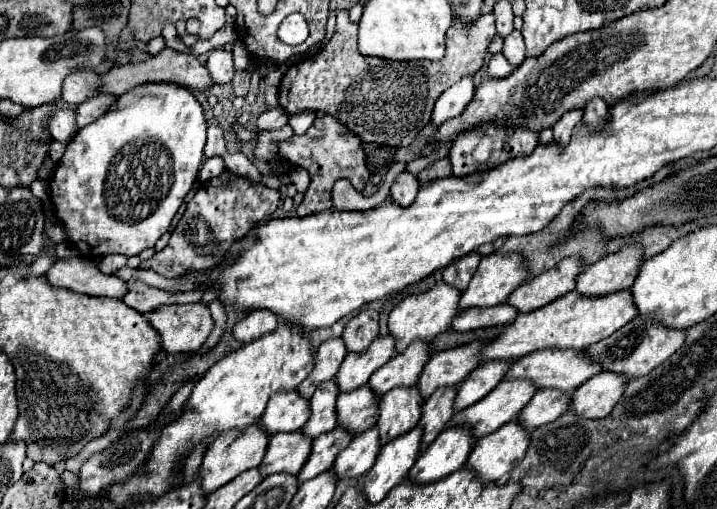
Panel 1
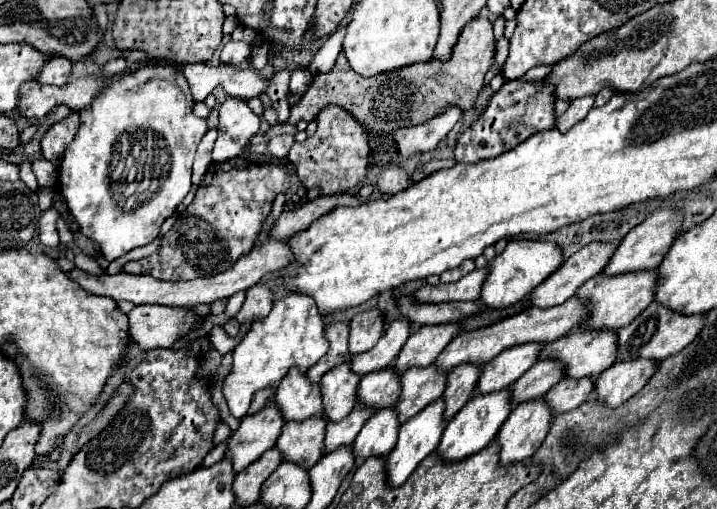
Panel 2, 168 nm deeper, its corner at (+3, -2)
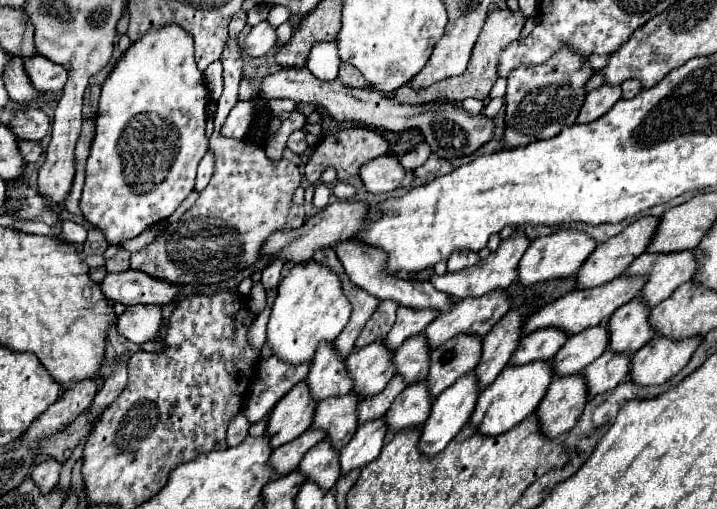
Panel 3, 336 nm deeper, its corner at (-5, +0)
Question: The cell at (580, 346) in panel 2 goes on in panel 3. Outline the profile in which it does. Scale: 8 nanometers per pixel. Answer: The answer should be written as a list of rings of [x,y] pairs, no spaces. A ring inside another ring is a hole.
[[[632,299],[630,303],[618,307],[618,311],[612,313],[608,319],[608,349],[614,353],[634,353],[640,347],[644,347],[650,337],[650,325],[646,323],[646,315],[650,313],[650,307],[642,307],[638,299]]]

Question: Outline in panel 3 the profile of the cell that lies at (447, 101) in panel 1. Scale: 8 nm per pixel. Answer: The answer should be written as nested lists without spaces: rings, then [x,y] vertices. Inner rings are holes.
[[[422,141],[416,149],[412,149],[410,153],[406,153],[404,157],[400,157],[400,163],[406,171],[414,171],[416,167],[420,167],[422,163],[426,163],[426,159],[430,157],[430,145],[426,141]]]

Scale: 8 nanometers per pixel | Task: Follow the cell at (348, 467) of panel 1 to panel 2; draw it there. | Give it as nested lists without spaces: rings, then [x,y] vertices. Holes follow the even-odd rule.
[[[394,407],[382,409],[382,413],[374,413],[352,445],[356,459],[368,459],[374,455],[386,457],[398,441],[398,429],[400,421],[394,417]]]

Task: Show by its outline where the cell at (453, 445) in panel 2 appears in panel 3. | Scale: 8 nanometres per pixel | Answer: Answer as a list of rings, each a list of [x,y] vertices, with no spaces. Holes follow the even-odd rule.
[[[532,363],[530,367],[506,367],[498,375],[498,379],[490,387],[486,387],[486,391],[482,391],[468,423],[474,427],[474,431],[478,431],[480,435],[488,435],[488,437],[510,431],[514,425],[522,423],[528,415],[534,413],[552,377],[554,373],[550,371],[550,363]]]

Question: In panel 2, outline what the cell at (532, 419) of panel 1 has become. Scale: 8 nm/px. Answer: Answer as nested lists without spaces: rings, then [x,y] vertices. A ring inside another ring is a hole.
[[[564,377],[558,385],[554,385],[544,401],[550,405],[552,413],[566,413],[570,409],[576,409],[578,405],[582,405],[590,395],[594,393],[594,379],[584,379],[582,381],[570,381],[568,377]]]

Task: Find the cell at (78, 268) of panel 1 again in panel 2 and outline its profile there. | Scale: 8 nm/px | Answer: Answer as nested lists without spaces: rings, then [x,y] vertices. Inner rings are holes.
[[[264,239],[258,241],[256,247],[246,255],[236,261],[234,267],[230,267],[224,273],[218,273],[208,279],[194,279],[194,281],[160,281],[150,275],[130,275],[130,273],[116,273],[116,275],[88,275],[82,269],[72,269],[70,279],[74,279],[82,289],[86,289],[92,295],[106,295],[112,297],[114,301],[132,301],[134,305],[142,303],[156,303],[156,305],[168,305],[168,307],[186,307],[186,305],[202,305],[202,303],[212,303],[222,297],[232,297],[236,291],[246,291],[252,285],[256,285],[264,275],[280,271],[290,265],[290,249],[286,249],[286,241],[278,239]]]

